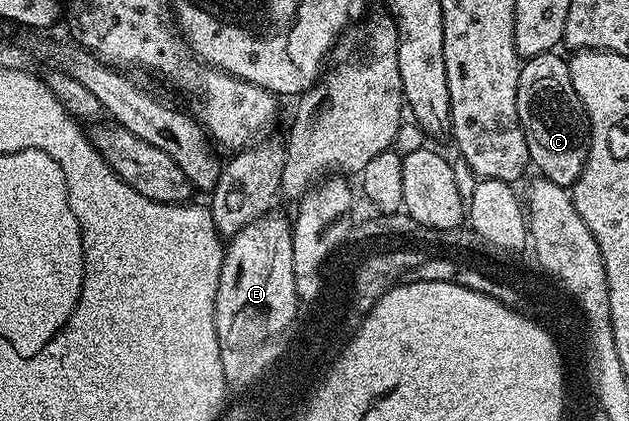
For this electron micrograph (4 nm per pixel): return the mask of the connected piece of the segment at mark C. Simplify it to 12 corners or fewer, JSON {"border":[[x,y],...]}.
{"border":[[569,60],[521,66],[516,107],[533,168],[573,187],[590,134]]}

